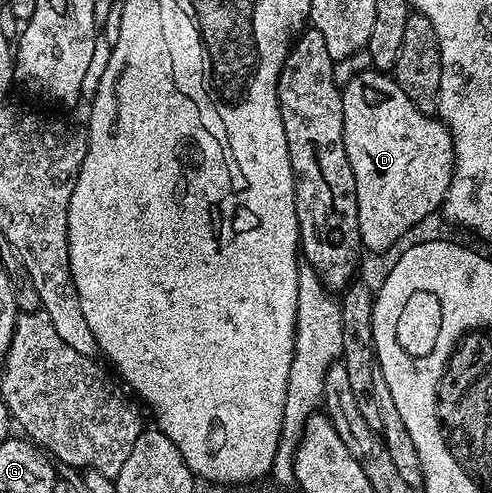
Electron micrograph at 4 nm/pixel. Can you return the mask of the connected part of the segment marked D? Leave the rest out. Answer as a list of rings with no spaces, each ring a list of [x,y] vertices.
[[[370,70],[359,73],[353,77],[351,82],[341,88],[341,101],[343,102],[343,146],[347,150],[347,162],[351,162],[351,174],[355,174],[355,198],[359,206],[359,234],[361,235],[361,246],[366,253],[385,252],[396,240],[401,240],[416,224],[421,224],[433,211],[440,209],[445,202],[445,195],[451,186],[453,177],[453,139],[449,133],[449,127],[444,124],[436,115],[419,111],[399,90],[396,80],[392,75],[381,70]]]

